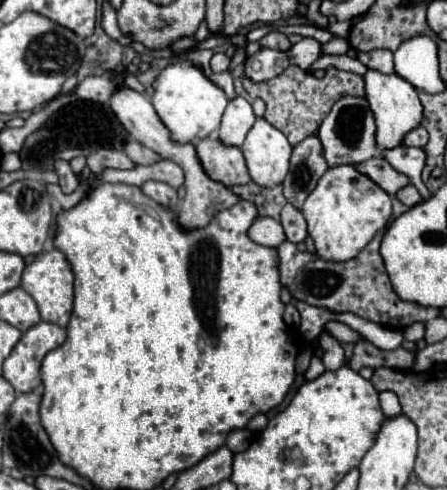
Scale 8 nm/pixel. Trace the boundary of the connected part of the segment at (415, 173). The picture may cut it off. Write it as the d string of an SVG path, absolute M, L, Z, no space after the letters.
M398 146L394 150L386 150L384 158L394 166L394 170L406 174L410 182L418 188L422 198L426 200L430 192L422 184L422 168L426 166L426 152L422 148L410 148L410 146Z

